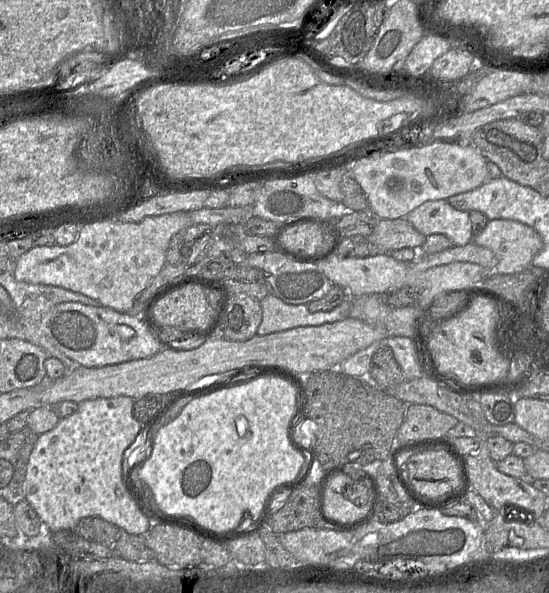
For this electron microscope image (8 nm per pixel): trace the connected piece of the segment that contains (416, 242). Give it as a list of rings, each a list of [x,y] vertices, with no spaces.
[[[406,218],[380,219],[367,237],[369,243],[386,253],[403,248],[420,249],[425,239]]]

